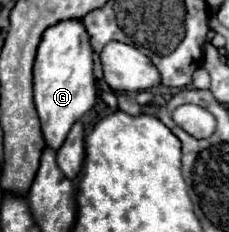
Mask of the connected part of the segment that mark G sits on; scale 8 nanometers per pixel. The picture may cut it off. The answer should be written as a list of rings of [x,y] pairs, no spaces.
[[[63,19],[43,31],[33,65],[33,91],[35,107],[41,119],[45,143],[59,149],[75,121],[79,121],[97,99],[93,77],[93,47],[89,43],[83,19]]]

